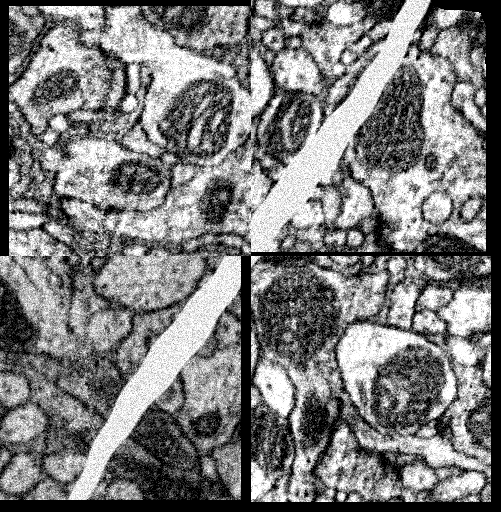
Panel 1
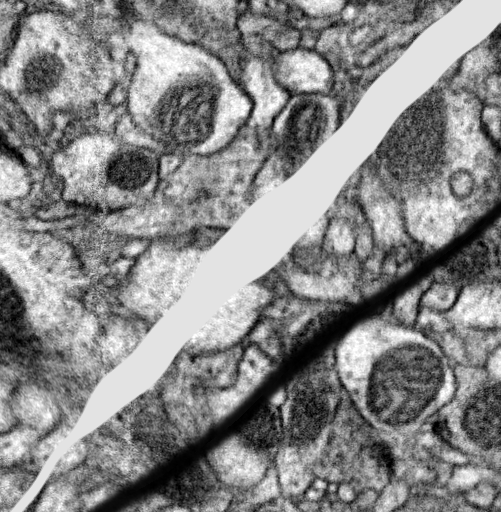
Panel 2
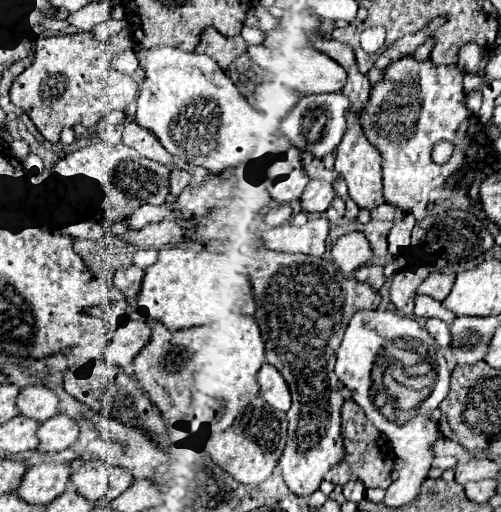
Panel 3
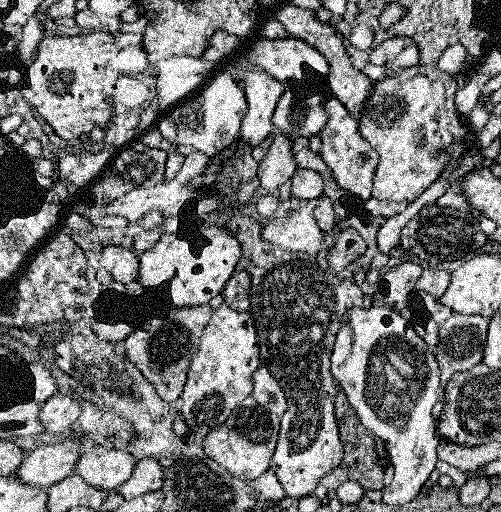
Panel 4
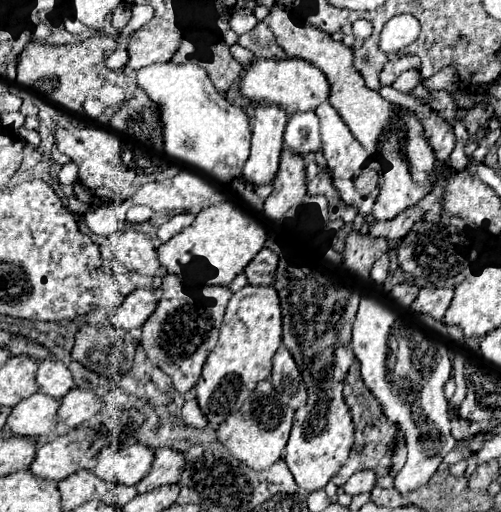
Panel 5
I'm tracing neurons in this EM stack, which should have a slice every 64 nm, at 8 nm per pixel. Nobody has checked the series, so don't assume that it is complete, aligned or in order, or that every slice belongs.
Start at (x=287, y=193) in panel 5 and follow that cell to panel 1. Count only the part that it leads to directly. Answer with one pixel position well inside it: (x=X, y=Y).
(x=253, y=191)

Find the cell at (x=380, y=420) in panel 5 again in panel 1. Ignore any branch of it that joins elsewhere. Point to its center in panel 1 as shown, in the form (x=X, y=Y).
(x=347, y=467)

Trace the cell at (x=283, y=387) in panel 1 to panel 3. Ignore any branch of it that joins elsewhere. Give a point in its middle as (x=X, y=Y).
(x=274, y=390)

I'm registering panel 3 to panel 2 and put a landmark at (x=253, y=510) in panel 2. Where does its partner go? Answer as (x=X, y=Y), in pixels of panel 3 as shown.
(x=258, y=511)

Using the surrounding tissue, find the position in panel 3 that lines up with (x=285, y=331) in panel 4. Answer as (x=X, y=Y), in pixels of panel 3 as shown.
(x=292, y=330)

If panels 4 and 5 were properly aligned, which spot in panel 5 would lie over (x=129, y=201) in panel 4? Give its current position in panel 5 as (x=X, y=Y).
(x=146, y=195)

